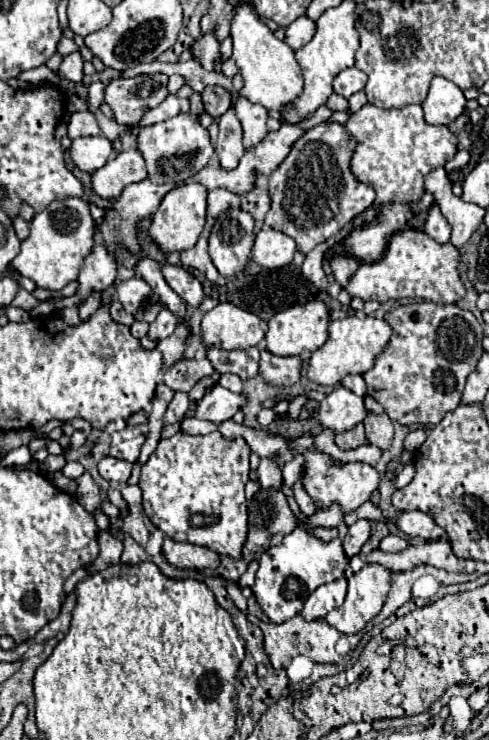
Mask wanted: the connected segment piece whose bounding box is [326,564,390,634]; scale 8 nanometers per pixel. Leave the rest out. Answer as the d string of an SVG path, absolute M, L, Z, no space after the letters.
M364 564L364 568L360 572L356 572L352 578L348 578L346 600L342 606L338 606L326 614L326 622L344 634L360 632L380 612L388 590L390 590L390 572L380 564Z

